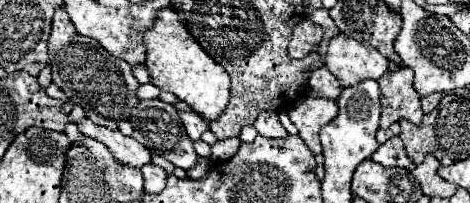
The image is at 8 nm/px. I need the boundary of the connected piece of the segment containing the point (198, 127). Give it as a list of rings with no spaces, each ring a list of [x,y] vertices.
[[[176,102],[174,108],[176,108],[178,114],[180,114],[180,120],[182,120],[184,128],[186,128],[186,134],[188,134],[192,140],[200,140],[200,136],[208,130],[206,120],[202,120],[202,116],[198,116],[194,110],[190,110],[190,106],[184,104],[184,102]]]

